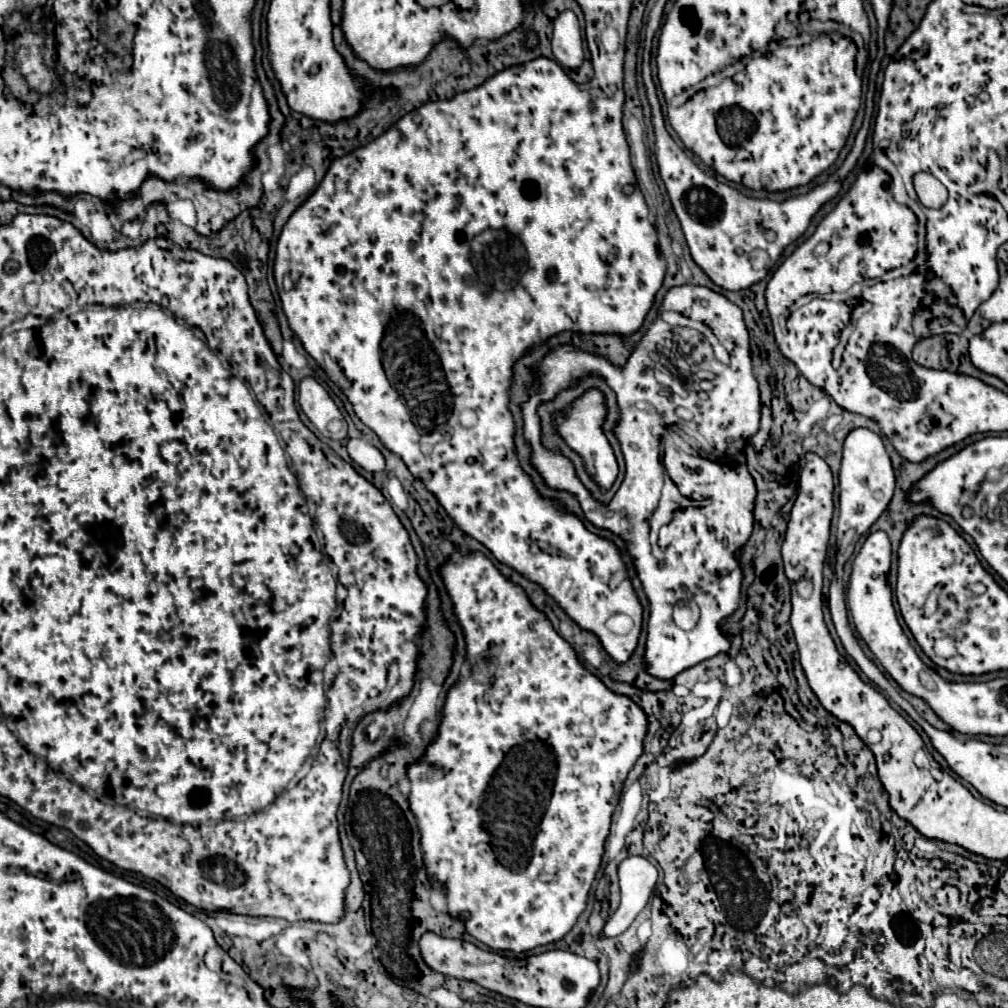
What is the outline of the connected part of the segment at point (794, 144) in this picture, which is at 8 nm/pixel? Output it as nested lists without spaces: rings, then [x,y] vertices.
[[[815,38],[801,48],[777,48],[753,56],[743,72],[737,72],[733,78],[723,78],[713,88],[699,90],[681,108],[669,108],[669,122],[689,150],[731,182],[761,190],[761,176],[765,174],[771,178],[769,192],[803,186],[837,160],[851,132],[861,106],[861,78],[855,72],[855,52],[849,40]]]

